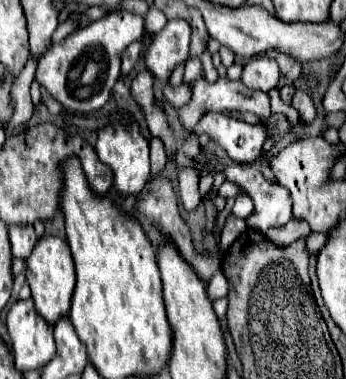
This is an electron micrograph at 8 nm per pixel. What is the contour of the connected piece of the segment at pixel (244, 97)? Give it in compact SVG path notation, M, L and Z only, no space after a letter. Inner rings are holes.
M191 58L185 66L185 78L187 82L193 84L193 98L191 104L181 112L181 120L185 124L187 130L191 130L207 112L251 112L259 118L269 118L271 116L271 108L269 108L269 96L257 90L249 90L245 84L241 84L241 80L229 80L229 78L219 78L215 82L207 82L207 78L203 76L203 66L197 58Z

